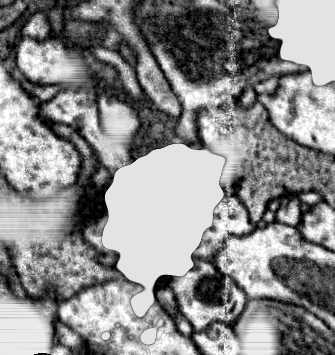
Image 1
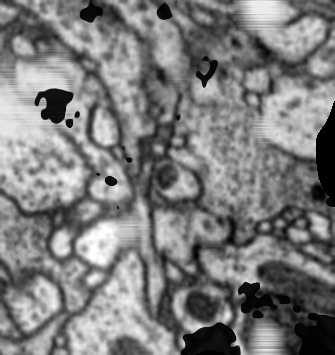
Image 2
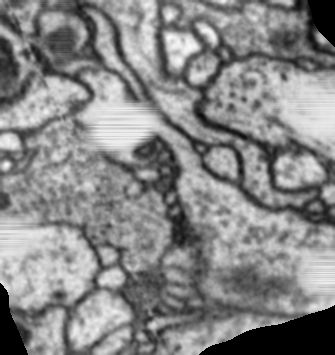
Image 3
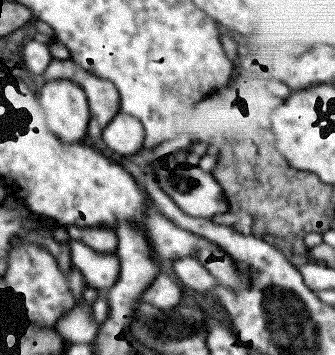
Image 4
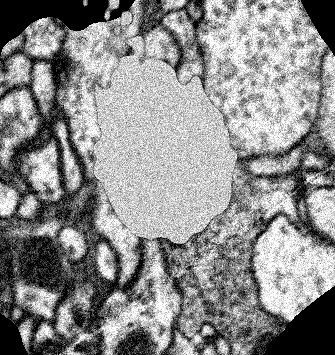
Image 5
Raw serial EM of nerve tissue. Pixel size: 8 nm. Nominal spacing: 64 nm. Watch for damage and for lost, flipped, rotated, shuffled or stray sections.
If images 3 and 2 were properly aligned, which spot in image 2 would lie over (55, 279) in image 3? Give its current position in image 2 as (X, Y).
(304, 100)

